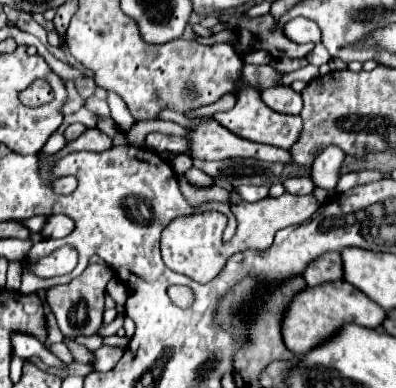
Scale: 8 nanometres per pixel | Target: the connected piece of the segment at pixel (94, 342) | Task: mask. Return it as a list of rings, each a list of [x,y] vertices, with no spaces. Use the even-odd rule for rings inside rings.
[[[84,335],[82,337],[74,337],[74,341],[78,345],[82,345],[82,347],[86,347],[86,349],[90,349],[90,351],[102,347],[102,337],[98,337],[98,335],[92,335],[92,337],[84,337]]]

